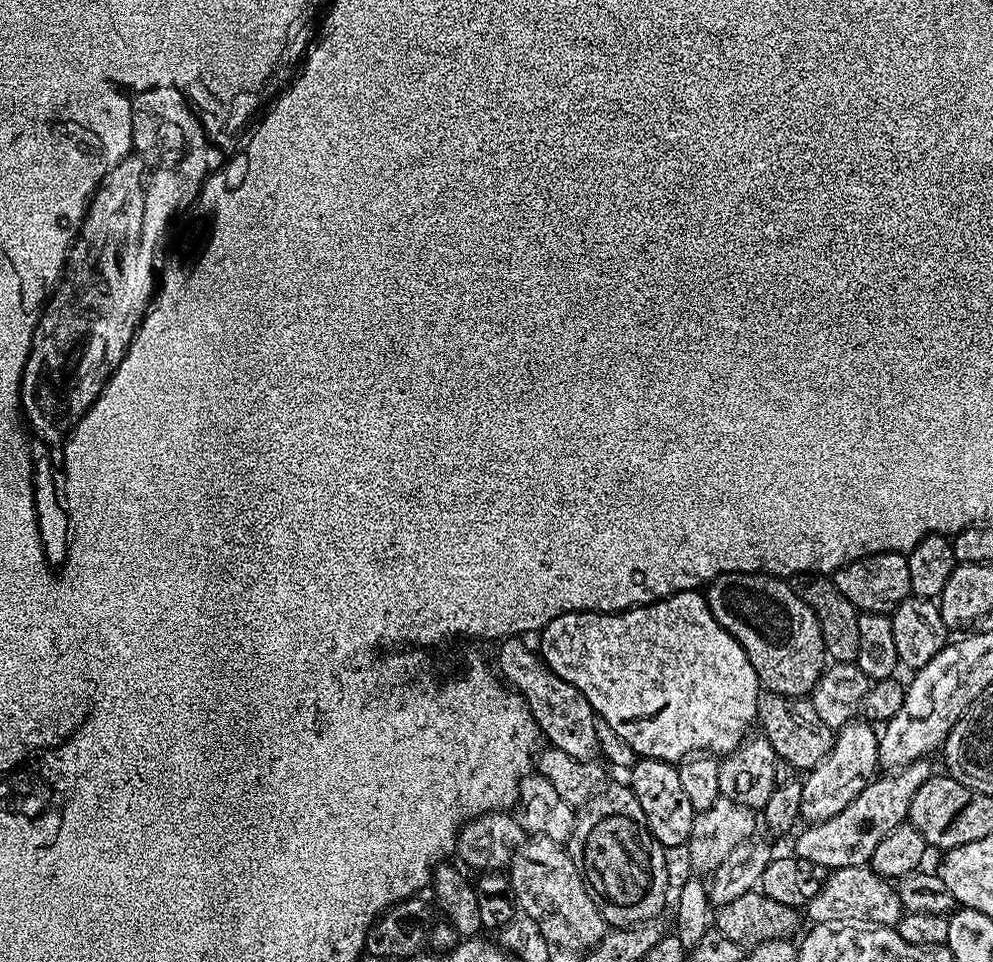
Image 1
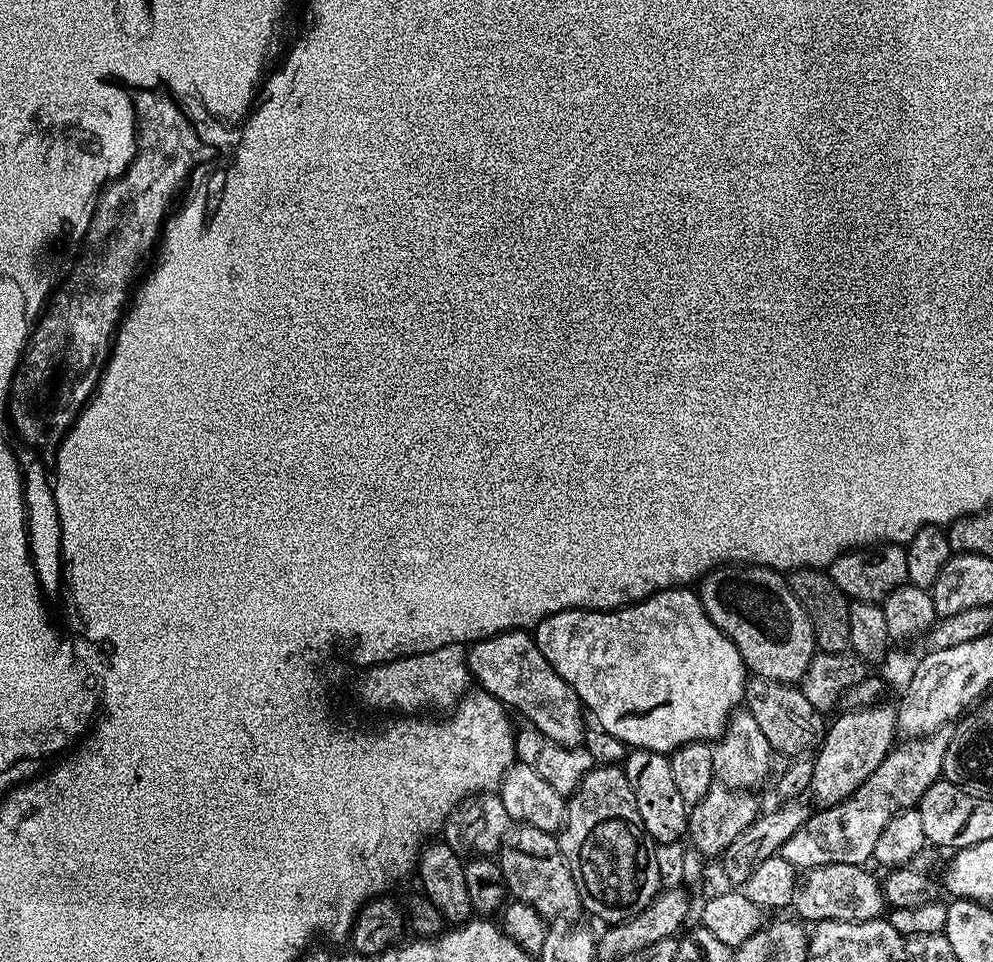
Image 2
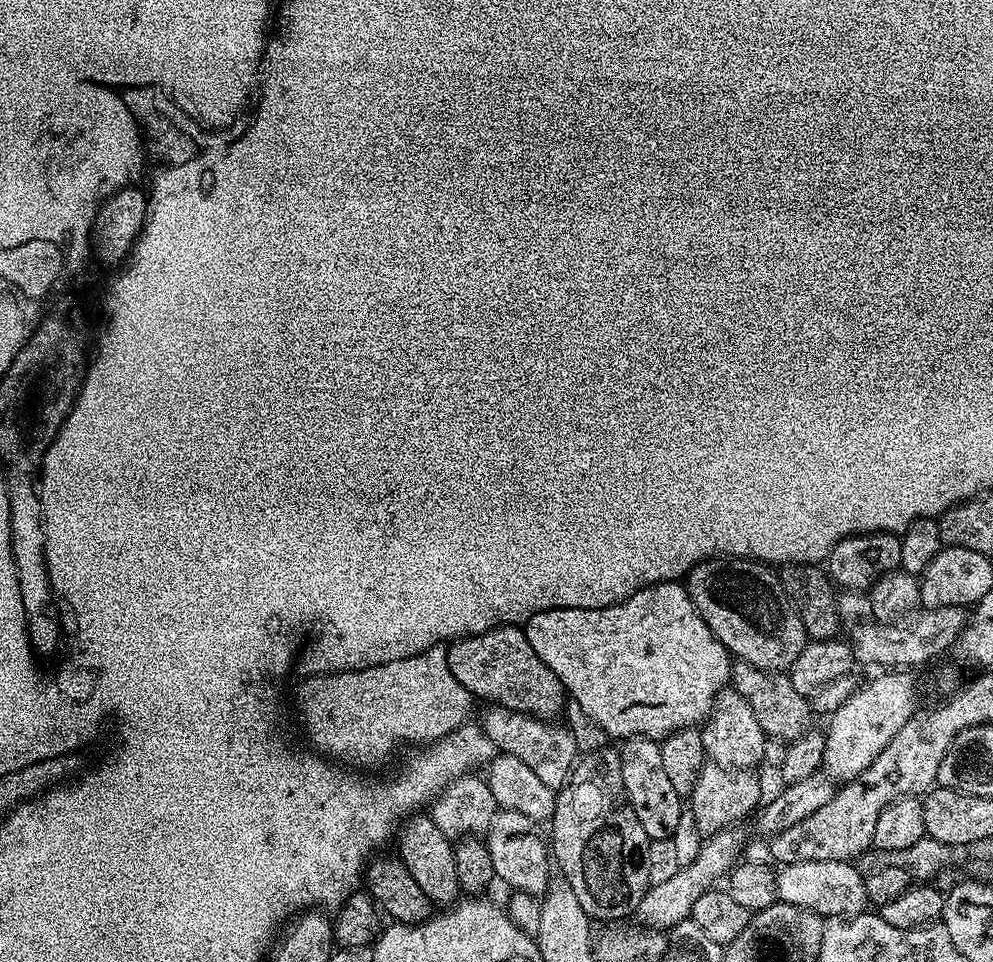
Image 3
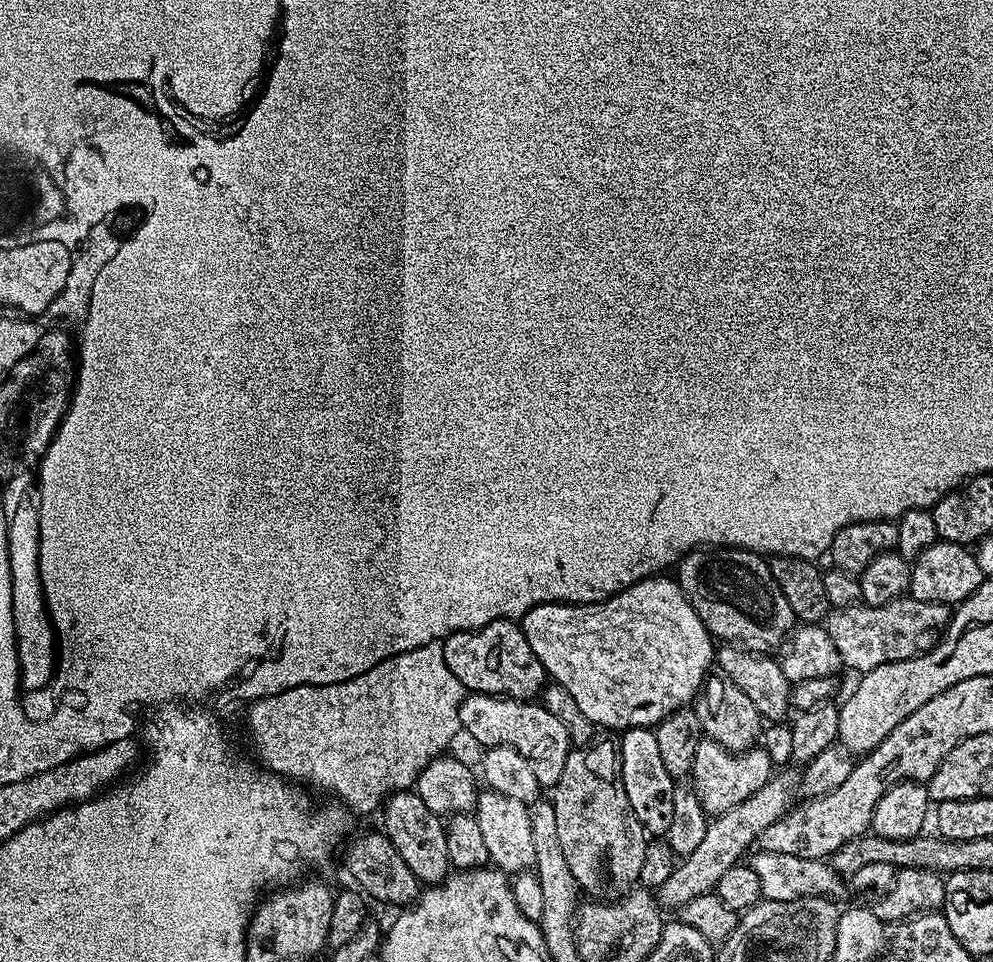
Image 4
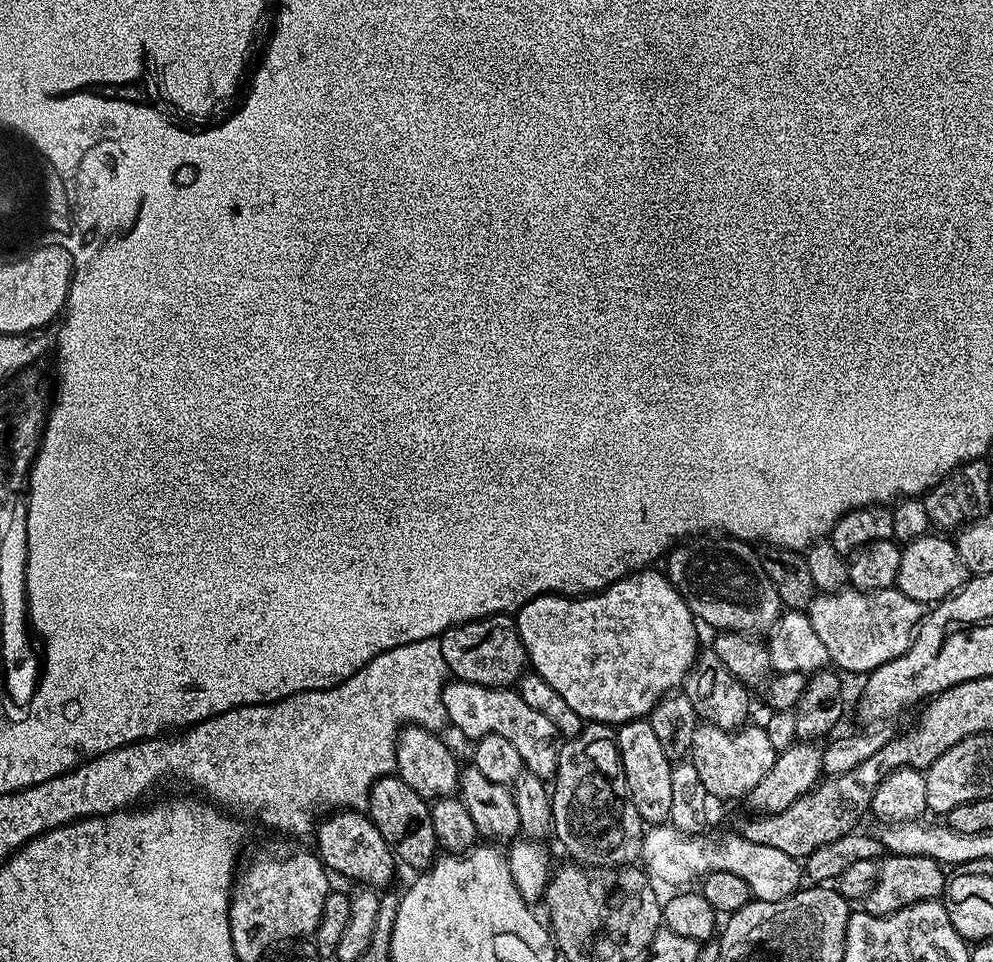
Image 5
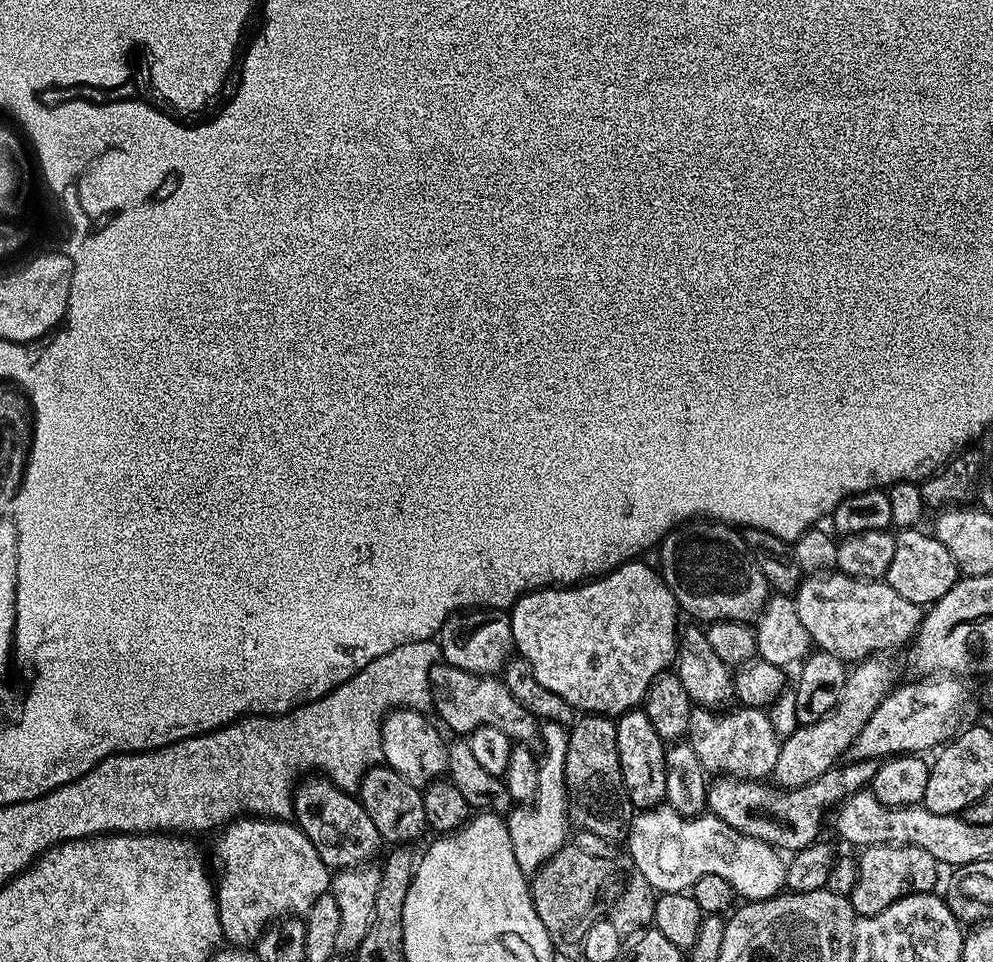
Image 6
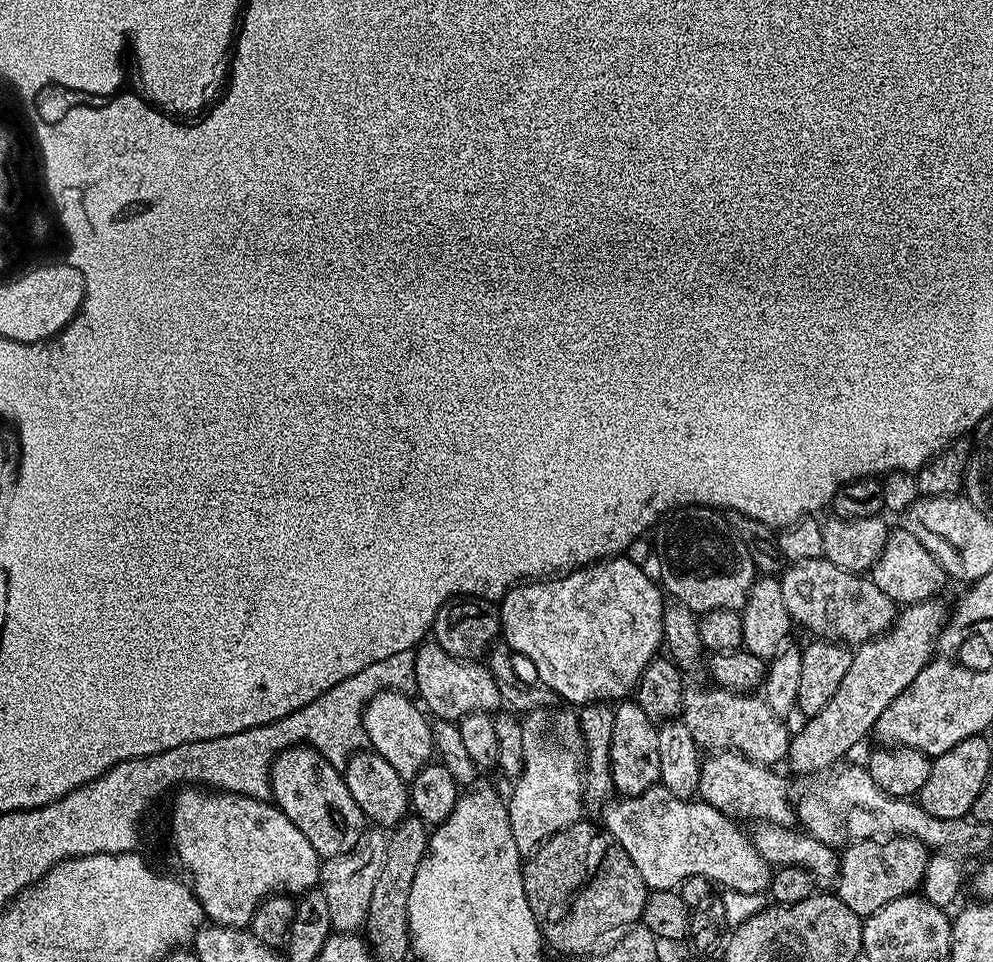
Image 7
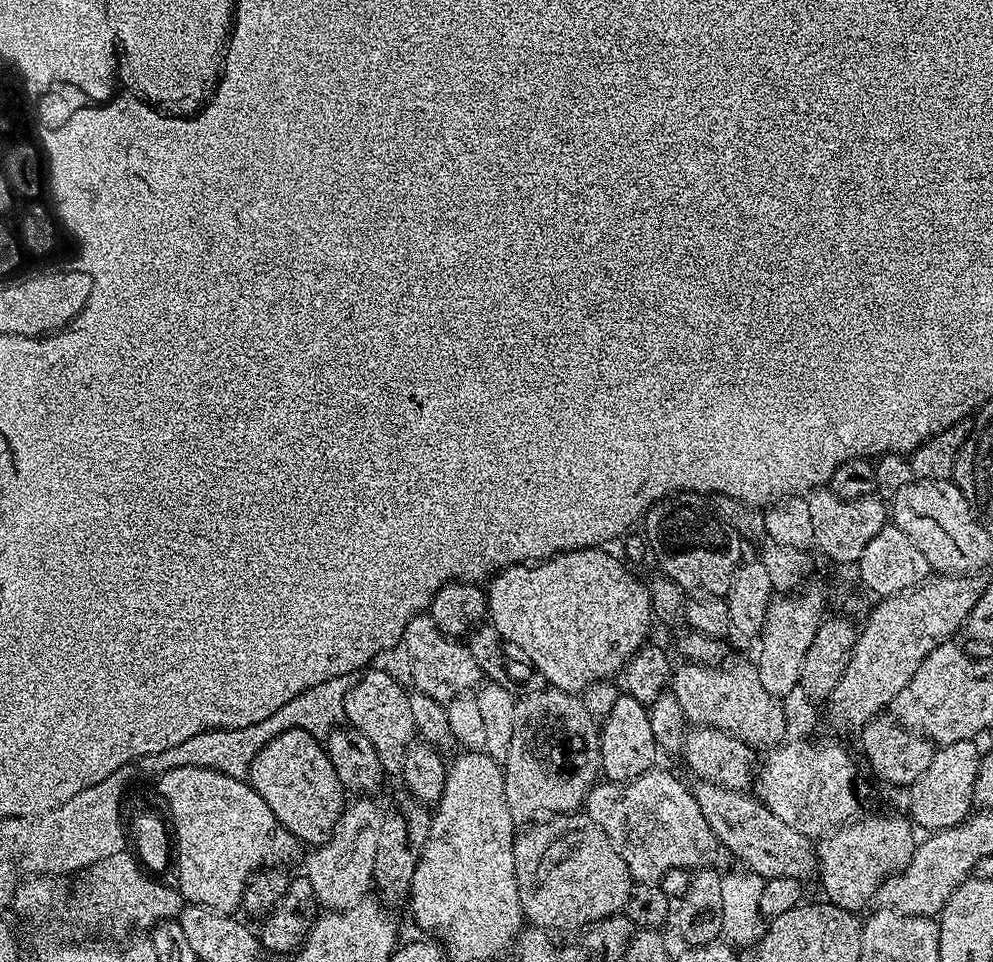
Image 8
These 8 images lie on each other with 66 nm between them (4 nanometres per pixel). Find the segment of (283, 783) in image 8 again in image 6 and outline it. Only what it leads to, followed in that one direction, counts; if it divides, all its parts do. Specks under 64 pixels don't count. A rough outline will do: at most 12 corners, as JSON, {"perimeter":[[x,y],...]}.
{"perimeter":[[305,777],[293,815],[329,870],[359,867],[382,839],[359,799]]}

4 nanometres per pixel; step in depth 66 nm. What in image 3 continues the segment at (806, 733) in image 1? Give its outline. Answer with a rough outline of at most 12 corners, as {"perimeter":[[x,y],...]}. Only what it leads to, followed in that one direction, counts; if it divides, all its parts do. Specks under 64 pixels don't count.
{"perimeter":[[733,663],[731,687],[765,737],[791,742],[814,719],[788,674]]}

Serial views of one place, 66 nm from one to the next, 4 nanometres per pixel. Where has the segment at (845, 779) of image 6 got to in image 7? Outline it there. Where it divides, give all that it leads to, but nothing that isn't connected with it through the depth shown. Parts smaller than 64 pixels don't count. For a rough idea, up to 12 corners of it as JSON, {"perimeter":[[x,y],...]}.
{"perimeter":[[741,752],[701,759],[699,799],[737,821],[793,823],[788,788]]}

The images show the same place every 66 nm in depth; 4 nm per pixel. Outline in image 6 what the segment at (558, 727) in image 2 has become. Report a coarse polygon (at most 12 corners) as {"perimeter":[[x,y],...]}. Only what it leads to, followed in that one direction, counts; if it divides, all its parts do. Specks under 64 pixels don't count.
{"perimeter":[[455,613],[440,627],[443,663],[496,676],[514,656],[512,617]]}

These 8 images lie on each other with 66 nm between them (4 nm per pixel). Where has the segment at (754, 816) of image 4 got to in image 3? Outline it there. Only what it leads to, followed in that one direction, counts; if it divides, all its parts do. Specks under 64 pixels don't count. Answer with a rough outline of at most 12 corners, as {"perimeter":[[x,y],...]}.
{"perimeter":[[724,828],[692,865],[651,885],[635,915],[670,930],[741,859],[744,836]]}

